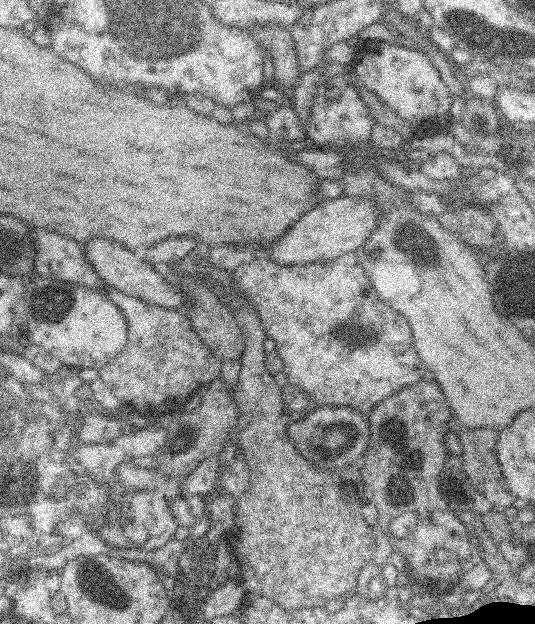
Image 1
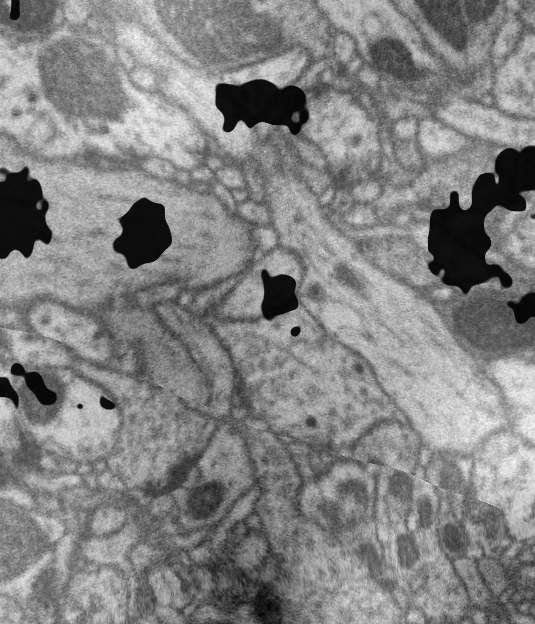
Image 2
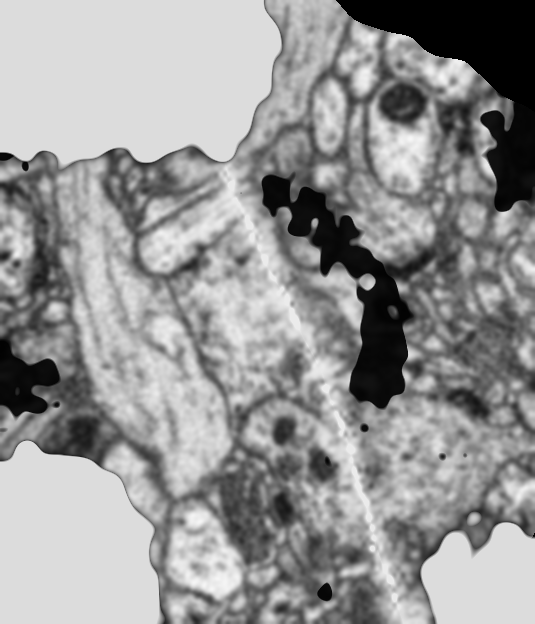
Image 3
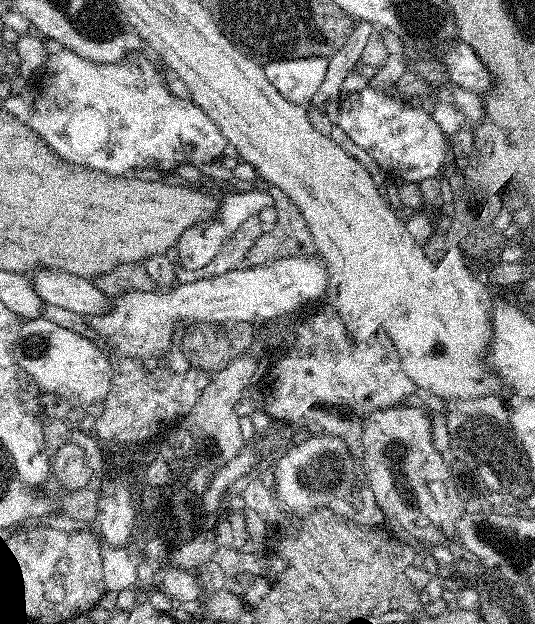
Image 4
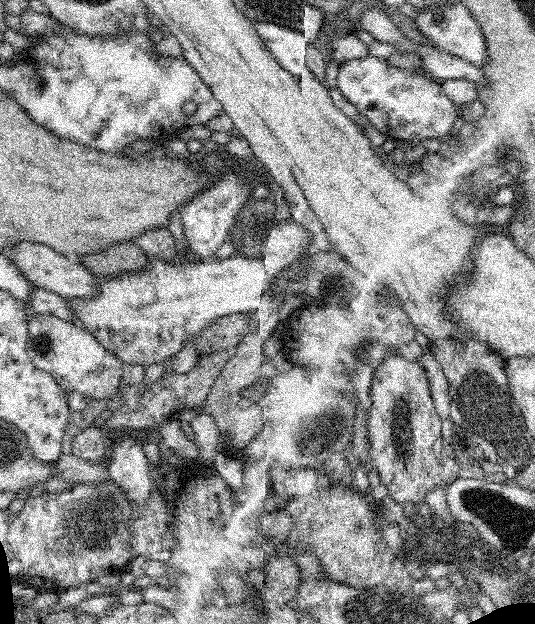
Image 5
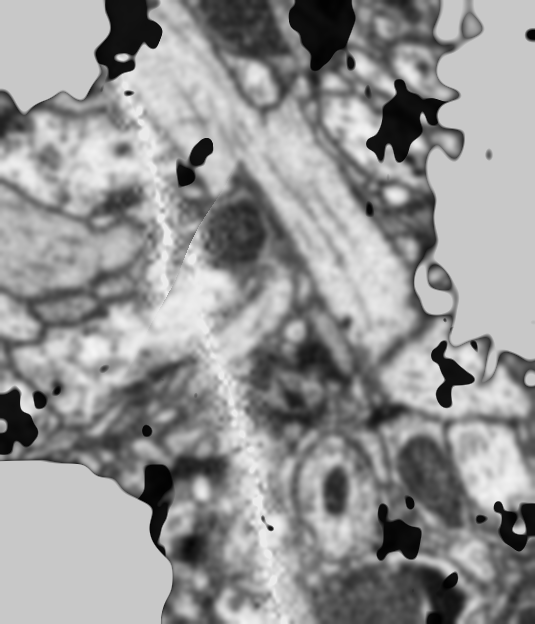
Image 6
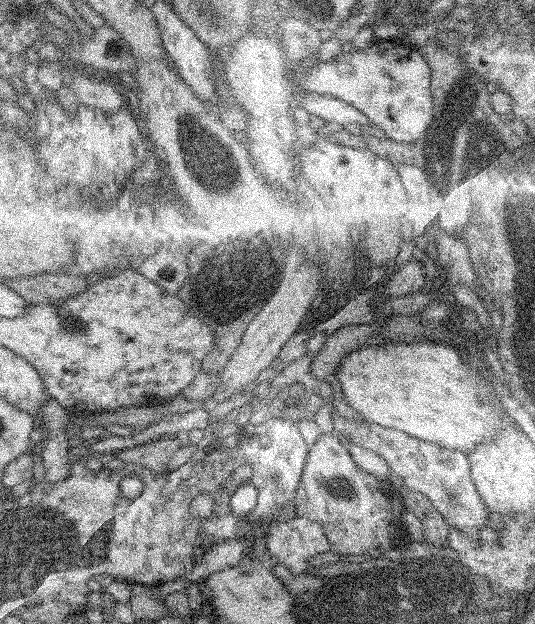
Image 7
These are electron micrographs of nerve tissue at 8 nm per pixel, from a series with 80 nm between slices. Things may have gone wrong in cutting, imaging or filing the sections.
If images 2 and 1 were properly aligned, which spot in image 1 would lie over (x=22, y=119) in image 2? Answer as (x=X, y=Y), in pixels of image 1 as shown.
(x=87, y=54)

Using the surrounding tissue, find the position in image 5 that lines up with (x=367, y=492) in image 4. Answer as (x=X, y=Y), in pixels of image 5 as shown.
(x=371, y=448)

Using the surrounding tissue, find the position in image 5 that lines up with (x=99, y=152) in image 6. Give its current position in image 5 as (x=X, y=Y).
(x=131, y=88)

